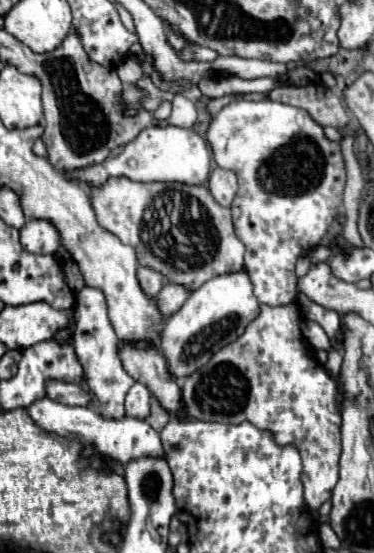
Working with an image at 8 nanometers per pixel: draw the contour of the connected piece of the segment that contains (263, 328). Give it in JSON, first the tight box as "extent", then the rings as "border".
{"extent":[183,302,341,510],"border":[[[291,302],[291,304],[285,304],[285,306],[267,306],[263,304],[261,306],[261,312],[259,316],[245,328],[245,332],[239,336],[239,340],[235,340],[235,344],[229,344],[227,348],[221,348],[203,368],[199,368],[199,372],[193,372],[191,376],[187,376],[185,384],[183,384],[183,402],[185,402],[185,412],[193,418],[193,420],[213,420],[213,422],[225,422],[225,424],[239,424],[243,420],[255,424],[257,428],[263,428],[265,432],[271,432],[275,436],[275,442],[277,444],[295,444],[295,448],[299,448],[299,454],[301,454],[301,460],[303,460],[303,472],[301,472],[301,480],[303,480],[303,496],[305,496],[305,504],[309,510],[319,510],[319,506],[331,498],[331,492],[339,480],[339,454],[341,454],[341,434],[339,434],[339,428],[341,428],[341,412],[337,408],[337,396],[339,396],[339,388],[337,388],[337,382],[333,380],[333,376],[325,370],[325,366],[315,358],[313,354],[313,346],[303,338],[303,312],[301,308]]]}

